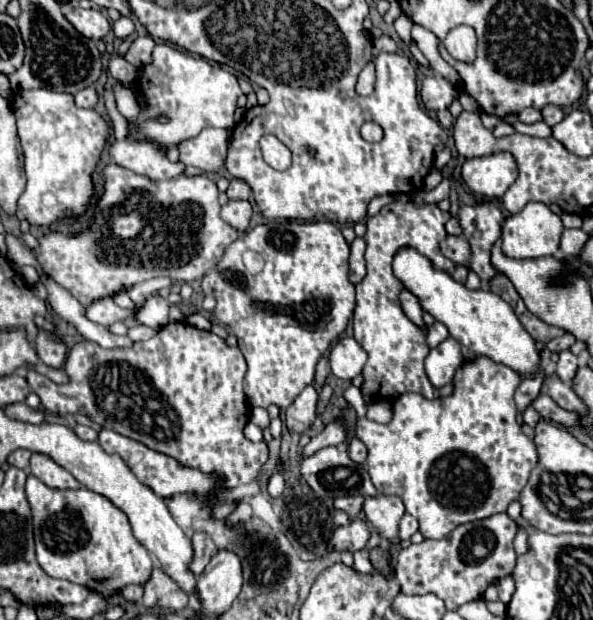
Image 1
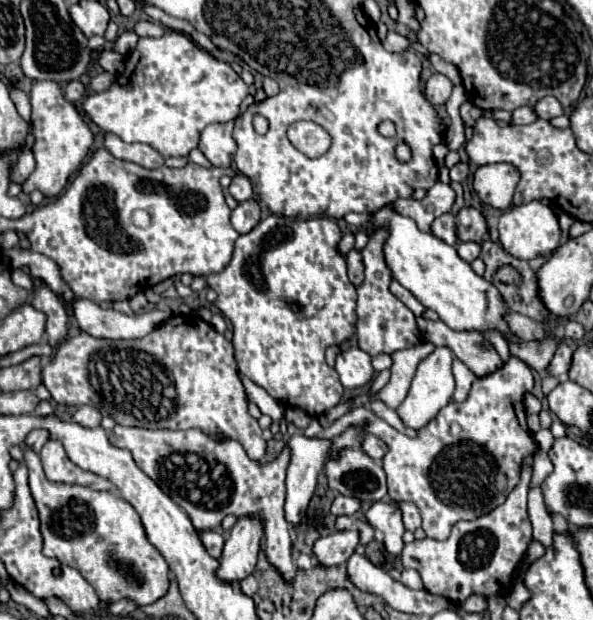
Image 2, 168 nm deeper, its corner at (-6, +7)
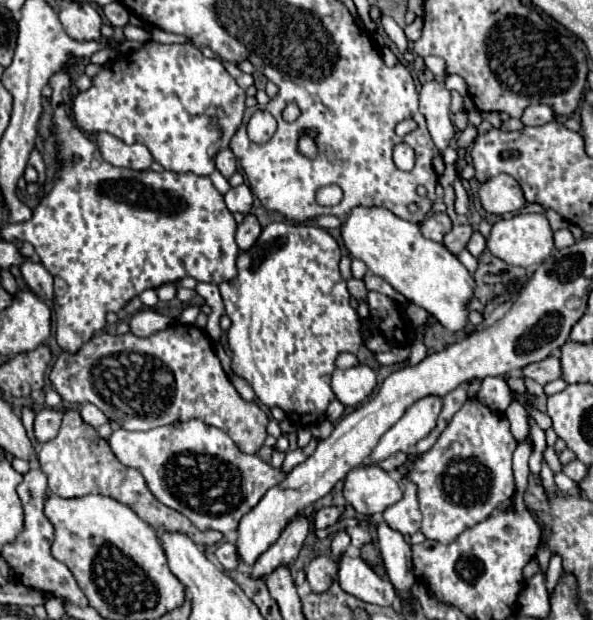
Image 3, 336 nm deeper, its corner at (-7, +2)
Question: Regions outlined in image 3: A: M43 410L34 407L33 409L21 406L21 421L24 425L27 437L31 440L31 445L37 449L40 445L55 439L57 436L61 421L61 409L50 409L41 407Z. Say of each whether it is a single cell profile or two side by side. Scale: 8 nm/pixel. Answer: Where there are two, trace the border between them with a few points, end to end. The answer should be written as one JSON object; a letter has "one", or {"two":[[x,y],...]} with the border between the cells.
{"A":{"two":[[36,410],[32,429],[39,445]]}}

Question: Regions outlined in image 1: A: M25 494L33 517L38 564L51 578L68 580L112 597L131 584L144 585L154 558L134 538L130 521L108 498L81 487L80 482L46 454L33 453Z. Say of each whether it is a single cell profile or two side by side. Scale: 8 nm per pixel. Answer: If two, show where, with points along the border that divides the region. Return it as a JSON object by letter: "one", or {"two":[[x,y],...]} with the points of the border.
{"A":{"two":[[29,475],[35,475],[49,487],[60,489],[80,487]]}}

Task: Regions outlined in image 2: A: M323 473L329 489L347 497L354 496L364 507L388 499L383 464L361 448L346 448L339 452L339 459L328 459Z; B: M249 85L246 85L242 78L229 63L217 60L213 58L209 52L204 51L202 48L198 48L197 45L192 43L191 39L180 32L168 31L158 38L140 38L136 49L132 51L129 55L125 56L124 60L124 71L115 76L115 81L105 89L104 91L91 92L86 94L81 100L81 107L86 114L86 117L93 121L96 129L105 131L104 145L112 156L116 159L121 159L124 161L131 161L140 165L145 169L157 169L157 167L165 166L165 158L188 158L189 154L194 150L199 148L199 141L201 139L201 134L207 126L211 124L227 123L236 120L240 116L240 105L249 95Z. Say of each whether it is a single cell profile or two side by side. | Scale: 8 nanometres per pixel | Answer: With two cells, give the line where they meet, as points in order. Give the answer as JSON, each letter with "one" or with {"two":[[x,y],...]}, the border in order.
{"A":"one","B":{"two":[[106,132],[113,132],[126,142],[145,142],[165,157]]}}

